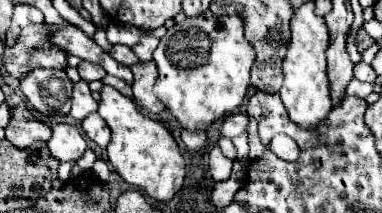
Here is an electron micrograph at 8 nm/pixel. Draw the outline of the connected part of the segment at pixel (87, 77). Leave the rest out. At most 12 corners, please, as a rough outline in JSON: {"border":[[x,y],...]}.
{"border":[[81,61],[79,75],[83,81],[101,81],[105,71],[95,63]]}

